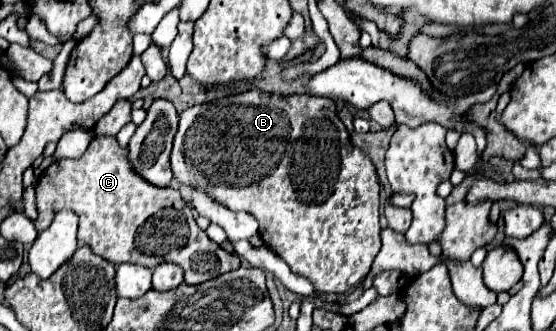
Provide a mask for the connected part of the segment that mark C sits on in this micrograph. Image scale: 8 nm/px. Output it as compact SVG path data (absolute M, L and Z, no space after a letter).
M96 136L88 150L78 160L56 160L42 174L40 184L36 186L38 218L36 228L44 230L52 222L54 214L62 208L72 208L80 218L80 244L88 244L92 252L110 260L112 264L132 262L140 266L154 268L162 262L174 262L184 268L188 284L202 284L224 272L240 268L240 258L232 252L222 250L214 244L204 230L198 228L192 210L174 188L156 188L132 172L128 162L128 148L120 148L114 136Z

